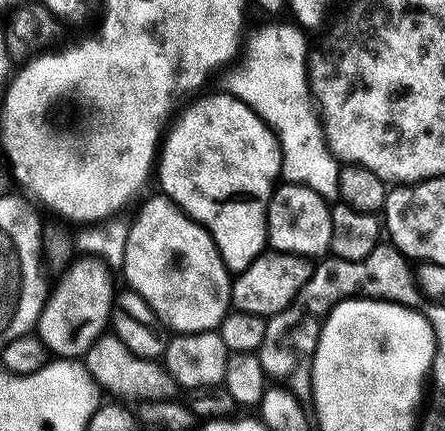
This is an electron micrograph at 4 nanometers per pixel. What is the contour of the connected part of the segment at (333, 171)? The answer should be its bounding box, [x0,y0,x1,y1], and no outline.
[225,22,341,202]

